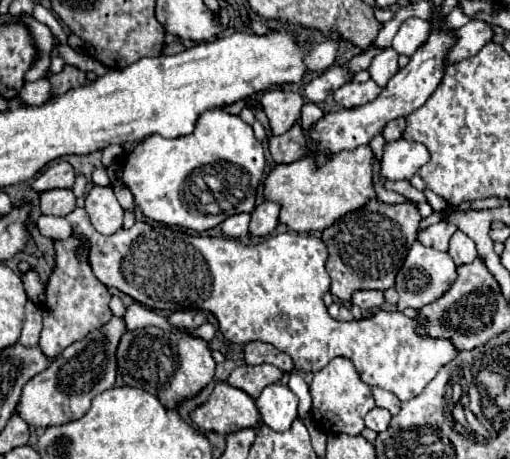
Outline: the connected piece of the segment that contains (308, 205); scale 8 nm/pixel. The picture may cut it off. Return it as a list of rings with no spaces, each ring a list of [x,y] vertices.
[[[362,145],[352,151],[330,155],[324,165],[316,165],[314,153],[292,163],[280,163],[272,167],[264,179],[264,197],[280,205],[278,221],[288,225],[292,231],[324,231],[338,221],[338,217],[360,209],[368,199],[376,197],[372,189],[372,157],[372,149]]]

